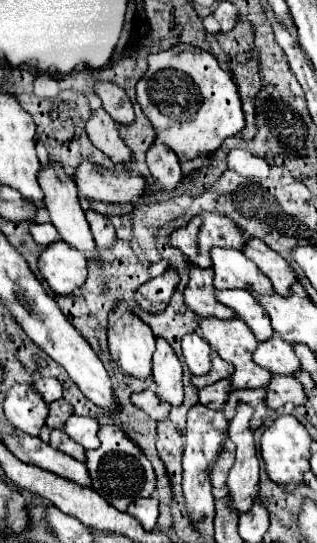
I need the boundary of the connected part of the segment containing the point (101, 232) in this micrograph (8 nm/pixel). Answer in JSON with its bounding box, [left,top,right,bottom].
[85,210,115,248]

